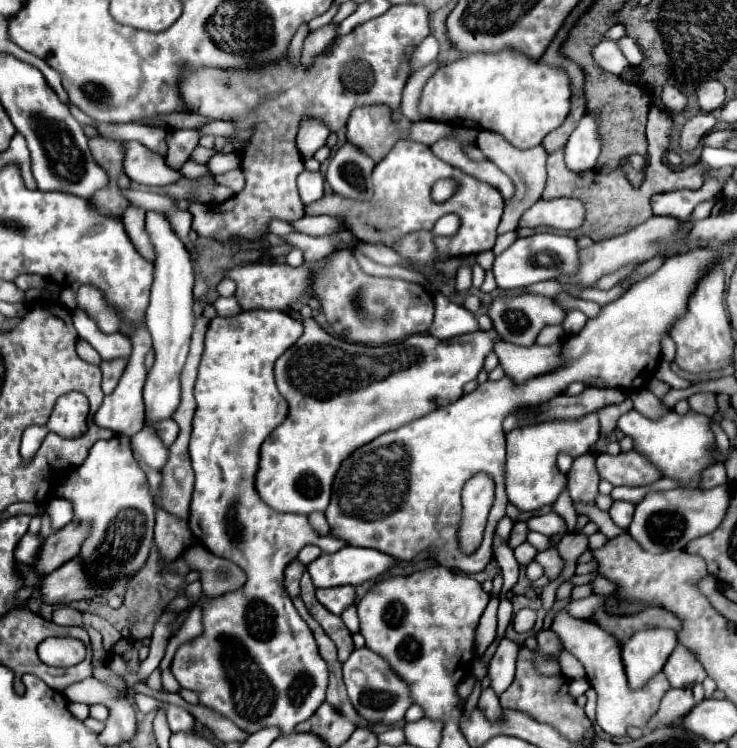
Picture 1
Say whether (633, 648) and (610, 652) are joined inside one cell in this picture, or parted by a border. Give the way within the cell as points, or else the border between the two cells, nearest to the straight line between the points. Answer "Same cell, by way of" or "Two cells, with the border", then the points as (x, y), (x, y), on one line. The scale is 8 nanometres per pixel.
Two cells, with the border (622, 645), (622, 661), (624, 662), (624, 669), (626, 670), (630, 687), (639, 689), (649, 682), (656, 673), (663, 671)

